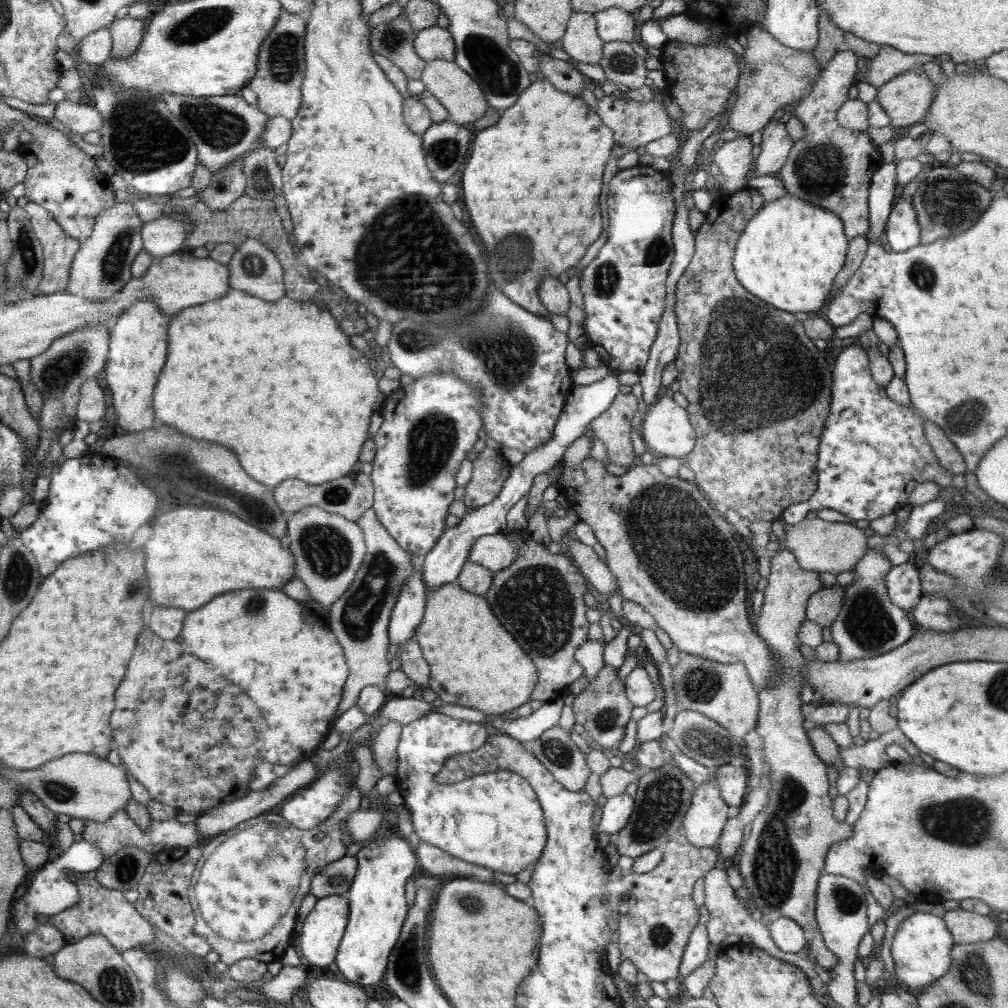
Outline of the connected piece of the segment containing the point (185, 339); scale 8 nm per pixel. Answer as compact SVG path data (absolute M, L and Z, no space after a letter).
M232 288L216 300L192 305L175 313L170 319L167 335L168 360L154 388L154 412L158 420L176 428L184 436L224 444L228 450L236 454L238 462L248 472L248 476L271 488L286 478L300 478L309 485L324 484L342 478L357 469L360 450L368 438L370 418L375 411L380 411L386 395L378 387L378 380L374 377L375 374L370 368L367 356L352 346L330 311L321 310L312 301L298 302L286 296L276 302L266 302L266 300L260 300L260 297Z

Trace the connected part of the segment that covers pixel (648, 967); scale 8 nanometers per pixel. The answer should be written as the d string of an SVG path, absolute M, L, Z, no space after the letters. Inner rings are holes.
M678 832L662 846L662 860L650 872L638 874L626 872L622 874L619 888L626 894L628 903L621 910L618 918L618 948L621 958L636 965L638 971L644 973L650 981L664 983L679 978L682 955L684 954L689 936L699 923L697 903L692 900L696 881L716 866L721 854L715 847L696 848L685 836Z

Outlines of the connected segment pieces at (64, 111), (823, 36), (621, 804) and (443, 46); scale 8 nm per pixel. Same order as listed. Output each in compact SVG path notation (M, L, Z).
M70 99L60 101L55 107L55 122L59 121L74 134L86 134L98 131L103 127L103 118L100 112L92 105L74 103Z
M821 12L817 26L819 30L818 47L812 51L812 54L817 58L818 68L822 70L839 51L848 51L848 46L845 43L845 32L836 28L836 24L832 24L828 14Z
M625 792L622 795L607 798L596 829L598 832L608 832L614 837L626 826L634 807L634 799Z
M437 25L417 32L414 51L424 61L440 59L452 62L456 54L450 32Z

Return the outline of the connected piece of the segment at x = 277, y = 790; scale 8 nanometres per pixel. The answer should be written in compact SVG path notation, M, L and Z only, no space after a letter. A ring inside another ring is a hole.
M306 758L300 761L300 764L296 765L294 769L288 771L285 776L274 780L264 790L250 789L242 798L237 798L228 804L222 803L207 809L206 812L200 814L195 820L195 827L197 832L201 834L202 843L219 834L232 833L233 828L236 828L241 822L251 820L256 816L262 815L268 809L274 808L282 800L287 800L291 797L296 790L303 789L305 786L309 786L310 783L316 781L317 774L316 764L309 760L309 758Z

